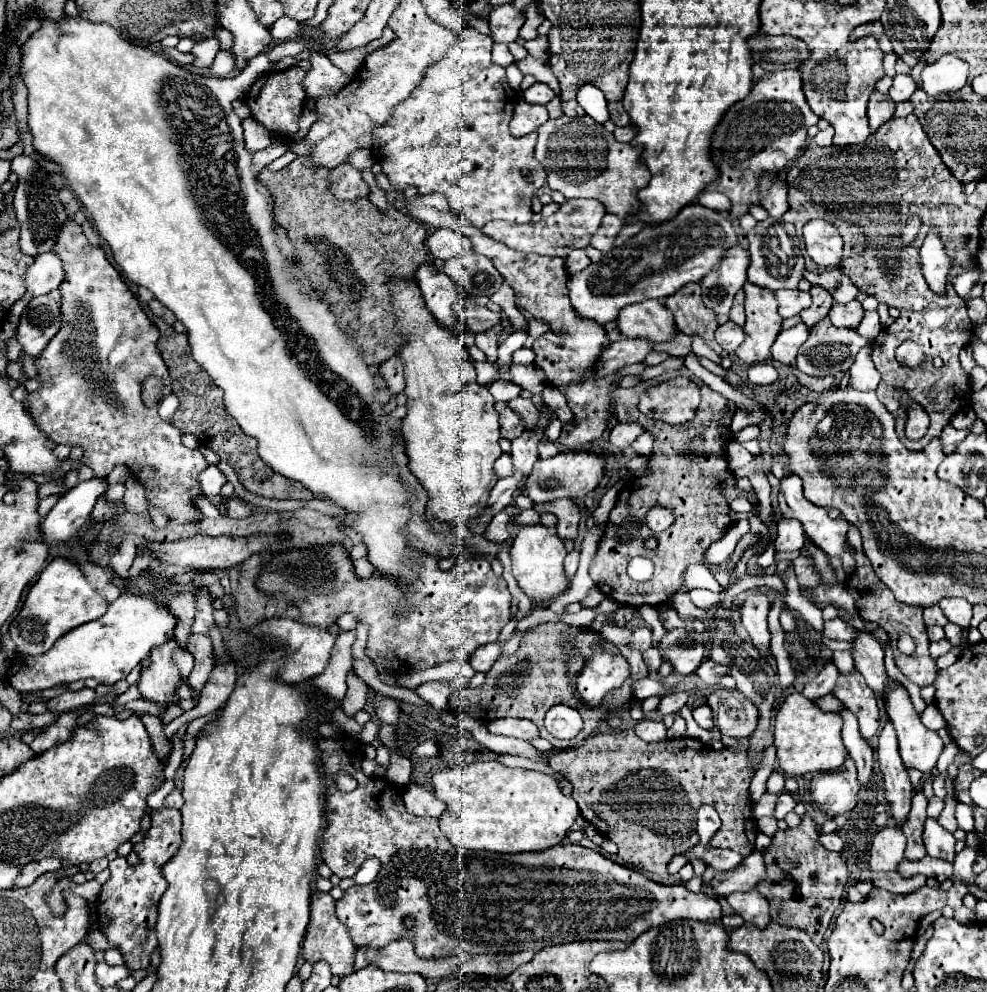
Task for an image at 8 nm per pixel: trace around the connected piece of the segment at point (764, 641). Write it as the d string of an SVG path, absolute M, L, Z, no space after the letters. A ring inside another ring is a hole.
M762 592L752 594L740 610L740 622L750 634L750 642L764 654L764 658L774 658L770 652L770 630L768 630L768 598Z

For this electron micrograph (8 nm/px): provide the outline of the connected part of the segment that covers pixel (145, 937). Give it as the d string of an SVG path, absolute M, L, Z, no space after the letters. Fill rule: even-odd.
M158 808L152 810L152 826L146 832L144 840L134 844L134 852L140 858L140 864L130 866L126 858L118 856L110 862L110 878L102 886L102 892L96 902L100 932L108 938L112 946L118 946L126 966L130 970L140 970L150 964L150 954L158 946L156 940L156 912L158 900L166 890L166 880L162 876L162 866L178 852L180 846L180 810L176 808Z

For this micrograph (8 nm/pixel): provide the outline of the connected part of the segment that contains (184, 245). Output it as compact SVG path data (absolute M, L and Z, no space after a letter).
M64 16L62 20L46 20L46 24L42 24L42 28L34 32L34 36L26 40L26 44L22 44L20 56L20 76L28 88L28 126L34 138L32 144L36 152L50 158L62 168L64 178L70 182L74 194L86 208L88 216L94 220L100 236L110 244L112 256L120 264L126 278L138 286L146 286L154 294L154 298L170 308L176 318L188 328L192 358L224 390L226 410L230 412L230 416L234 416L234 420L248 436L254 436L258 440L258 454L262 456L262 460L282 476L302 482L314 494L326 494L330 502L344 508L348 512L344 516L344 526L362 534L362 540L368 546L368 558L376 566L376 574L392 576L400 582L402 588L408 588L416 578L420 564L410 558L414 548L410 548L408 538L402 534L410 518L408 488L406 484L402 484L388 452L392 448L390 434L398 434L400 420L384 414L382 406L374 400L376 384L372 380L372 374L362 356L358 354L356 344L350 338L344 338L344 332L336 326L330 304L300 292L300 282L290 282L290 274L284 270L286 258L274 244L274 216L266 198L256 188L256 178L250 170L252 154L244 148L242 120L234 114L232 108L232 102L242 98L244 92L248 92L248 88L254 84L254 80L270 70L266 52L252 58L250 64L234 78L208 78L192 74L184 66L162 58L162 54L130 44L128 40L120 38L120 34L106 22L90 22L82 16Z

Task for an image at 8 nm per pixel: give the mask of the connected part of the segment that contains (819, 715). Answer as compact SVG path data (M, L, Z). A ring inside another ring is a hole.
M800 692L790 694L774 718L774 746L782 772L786 776L802 776L808 772L838 770L848 756L840 732L842 732L840 714L820 710Z

